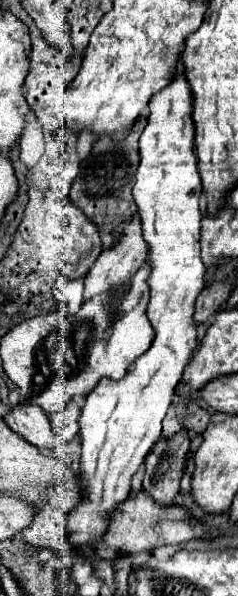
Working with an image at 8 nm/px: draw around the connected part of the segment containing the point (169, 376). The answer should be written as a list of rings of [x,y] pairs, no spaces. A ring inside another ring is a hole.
[[[178,74],[166,88],[156,92],[148,104],[150,116],[148,126],[144,128],[140,136],[140,168],[136,174],[134,184],[134,200],[138,204],[138,212],[142,218],[142,232],[144,240],[150,246],[148,262],[152,264],[152,274],[148,278],[150,284],[150,304],[148,304],[148,318],[154,326],[154,342],[152,346],[128,368],[126,376],[122,380],[110,380],[104,378],[88,396],[86,404],[80,414],[80,438],[82,438],[82,466],[80,476],[84,480],[84,494],[86,502],[84,506],[78,506],[72,510],[68,518],[68,532],[70,542],[78,546],[84,552],[92,550],[92,544],[98,542],[106,530],[108,530],[108,516],[114,510],[116,502],[122,502],[132,492],[132,476],[144,462],[150,448],[158,442],[162,432],[162,420],[172,404],[174,388],[182,380],[182,372],[188,366],[190,358],[194,356],[198,348],[198,334],[196,324],[192,320],[194,314],[194,302],[198,294],[206,288],[206,268],[200,258],[200,222],[202,222],[202,210],[200,210],[200,194],[202,194],[202,182],[196,168],[196,156],[194,156],[194,122],[192,122],[192,92],[190,84],[184,78],[184,74]]]

